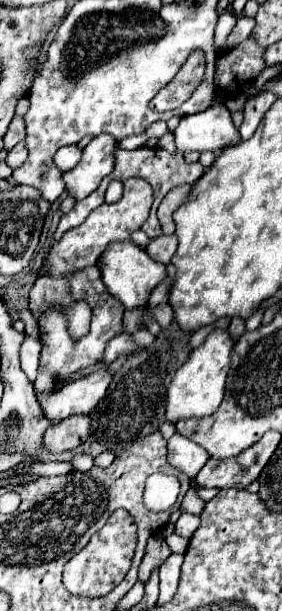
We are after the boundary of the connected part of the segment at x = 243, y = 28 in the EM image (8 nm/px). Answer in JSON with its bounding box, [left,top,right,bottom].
[217,18,255,54]

